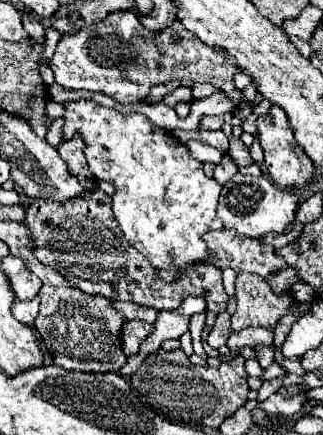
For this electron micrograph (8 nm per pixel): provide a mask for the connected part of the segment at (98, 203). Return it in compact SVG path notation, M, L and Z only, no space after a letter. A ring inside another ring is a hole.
M72 136L72 140L62 140L58 144L58 154L68 164L68 172L84 184L86 192L80 200L68 200L68 204L56 204L54 200L30 200L26 208L26 226L32 232L32 240L36 242L36 258L64 274L76 288L88 294L108 296L112 300L132 300L140 306L152 306L156 310L172 310L178 308L186 296L200 296L206 300L208 310L224 312L228 294L222 286L222 272L212 264L188 264L186 270L172 282L164 284L158 280L156 268L148 264L132 244L128 244L120 232L118 222L112 216L112 196L104 194L98 188L96 176L88 172L88 162L84 160L84 144L80 136Z

